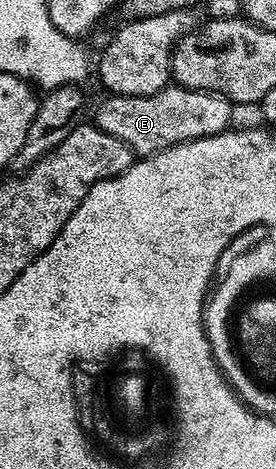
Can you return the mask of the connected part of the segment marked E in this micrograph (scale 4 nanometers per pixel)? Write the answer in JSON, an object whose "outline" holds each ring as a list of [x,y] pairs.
{"outline":[[[169,84],[149,96],[111,94],[96,108],[93,122],[100,130],[109,132],[109,136],[117,136],[117,140],[129,144],[129,148],[135,151],[136,155],[146,156],[182,142],[222,134],[232,125],[232,105],[233,103],[222,94]]]}

